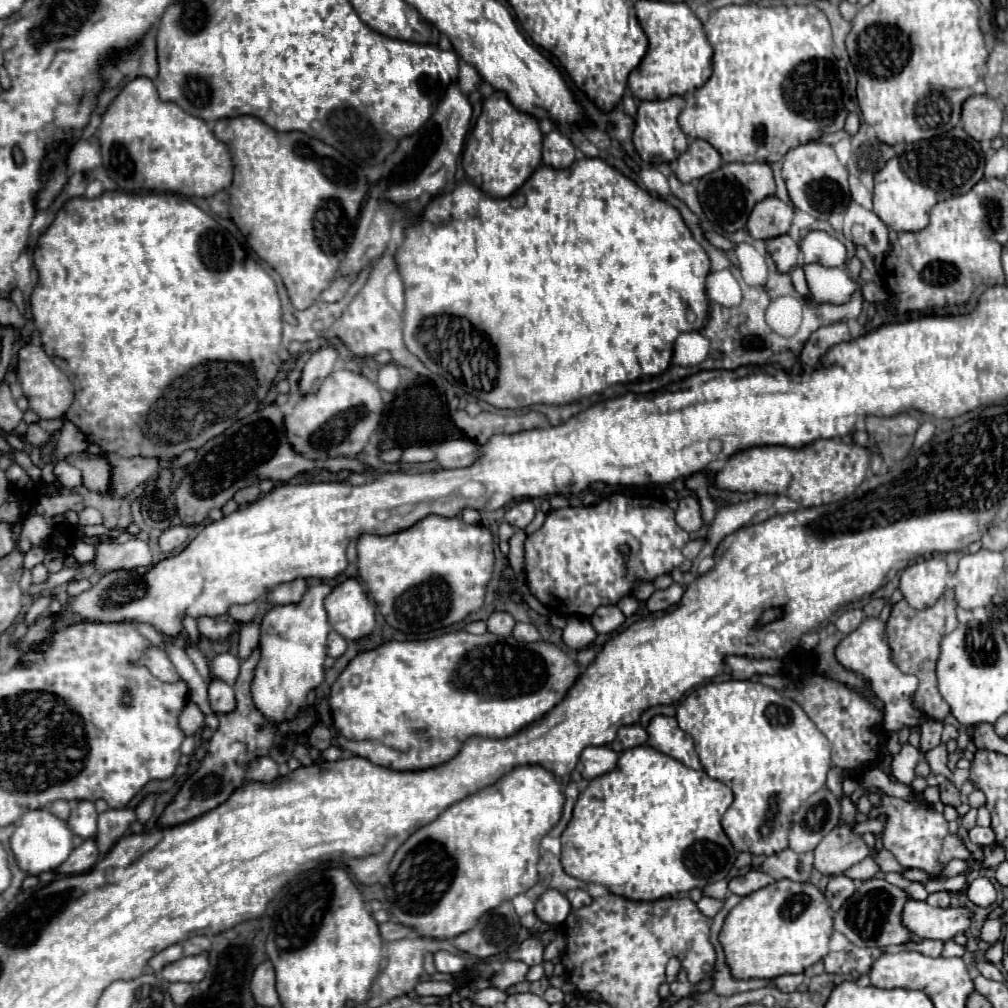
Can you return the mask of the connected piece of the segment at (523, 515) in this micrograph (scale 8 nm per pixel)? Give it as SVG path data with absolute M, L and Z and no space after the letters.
M520 501L514 503L508 511L506 511L506 521L514 527L514 529L524 529L532 519L534 519L534 503L532 501Z

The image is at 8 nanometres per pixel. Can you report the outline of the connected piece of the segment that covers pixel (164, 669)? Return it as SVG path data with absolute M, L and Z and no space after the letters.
M150 647L142 661L152 671L152 675L158 677L160 681L164 681L164 683L178 683L180 681L180 675L176 673L174 665L170 663L170 659L166 657L166 653L162 649Z

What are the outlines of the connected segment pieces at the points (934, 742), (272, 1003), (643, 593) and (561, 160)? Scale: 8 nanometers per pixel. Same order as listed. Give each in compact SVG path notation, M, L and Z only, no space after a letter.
M924 721L922 723L922 733L920 733L920 755L926 755L930 749L940 745L940 733L942 733L942 723L940 721Z
M268 959L262 961L254 969L252 979L250 979L250 993L254 995L254 1001L258 1005L264 1005L264 1007L278 1007L280 1005L278 993L274 987L274 967Z
M650 581L638 583L638 585L634 587L634 591L632 591L632 595L634 595L638 601L646 601L652 593L654 593L654 585L652 585Z
M552 129L546 137L542 145L542 162L548 167L570 167L570 163L574 161L576 149L572 145L572 141L562 135L558 129Z

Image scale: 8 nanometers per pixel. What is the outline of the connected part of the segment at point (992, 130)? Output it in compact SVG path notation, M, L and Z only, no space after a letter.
M972 95L962 107L962 121L964 131L970 137L978 141L994 139L1000 135L1002 107L996 99L988 95Z

